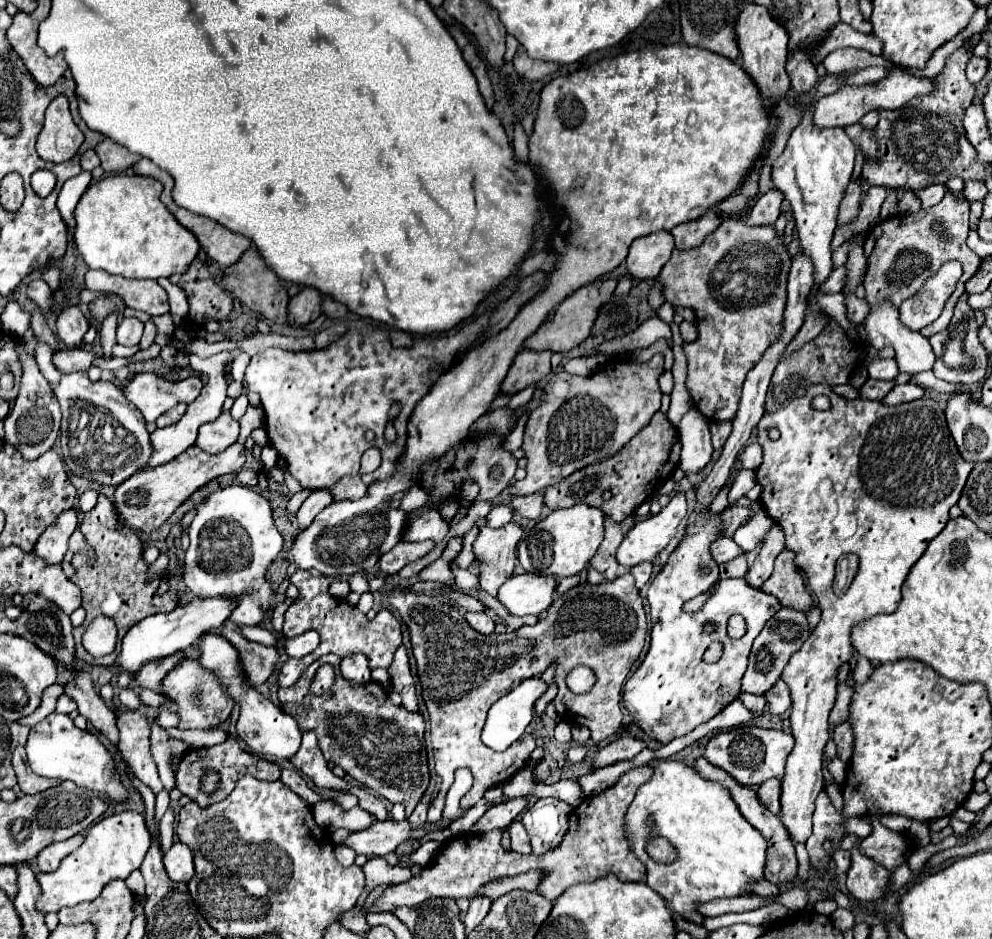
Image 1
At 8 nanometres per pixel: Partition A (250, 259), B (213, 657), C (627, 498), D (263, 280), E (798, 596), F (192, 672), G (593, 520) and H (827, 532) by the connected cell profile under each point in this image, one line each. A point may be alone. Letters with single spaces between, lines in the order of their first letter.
A D
B
C
E
F
G
H

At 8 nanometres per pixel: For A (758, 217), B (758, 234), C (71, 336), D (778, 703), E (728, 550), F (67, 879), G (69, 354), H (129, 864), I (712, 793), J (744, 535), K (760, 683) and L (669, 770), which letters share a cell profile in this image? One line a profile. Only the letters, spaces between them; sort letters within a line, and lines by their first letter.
A
B
C
D
E
F H
G
I L
J
K

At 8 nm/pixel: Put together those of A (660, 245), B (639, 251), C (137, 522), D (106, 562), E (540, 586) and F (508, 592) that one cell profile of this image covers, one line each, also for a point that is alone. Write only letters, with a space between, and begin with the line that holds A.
A B
C
D
E F

